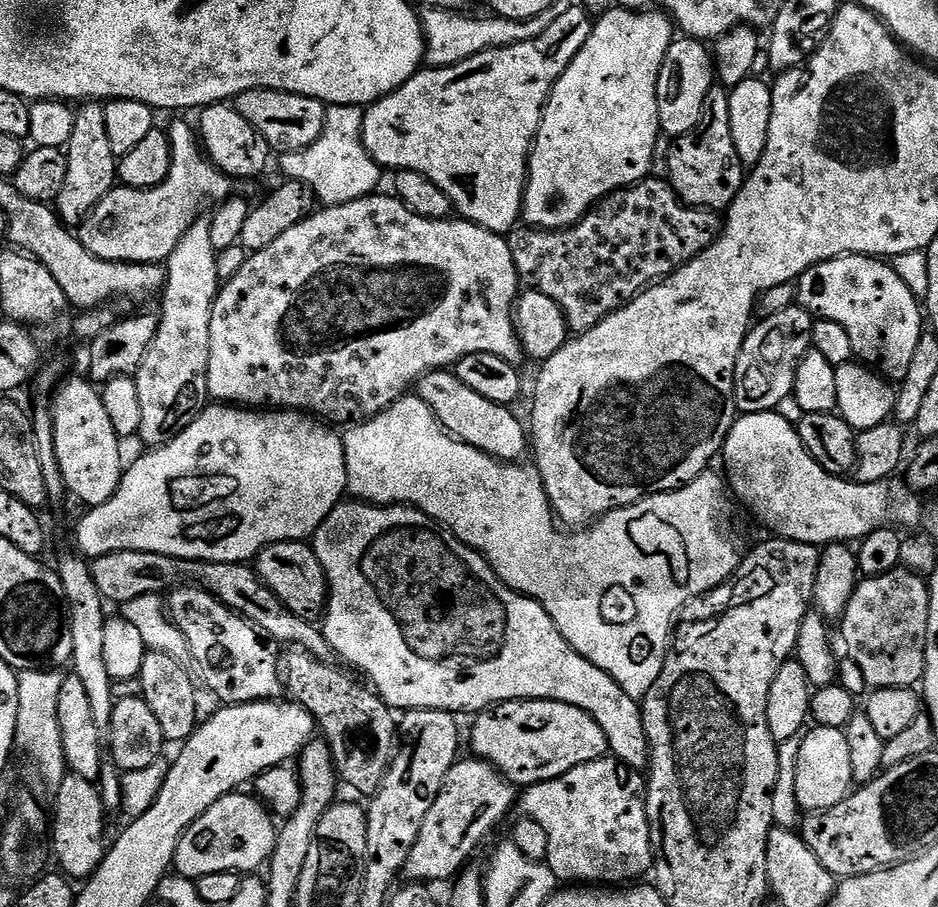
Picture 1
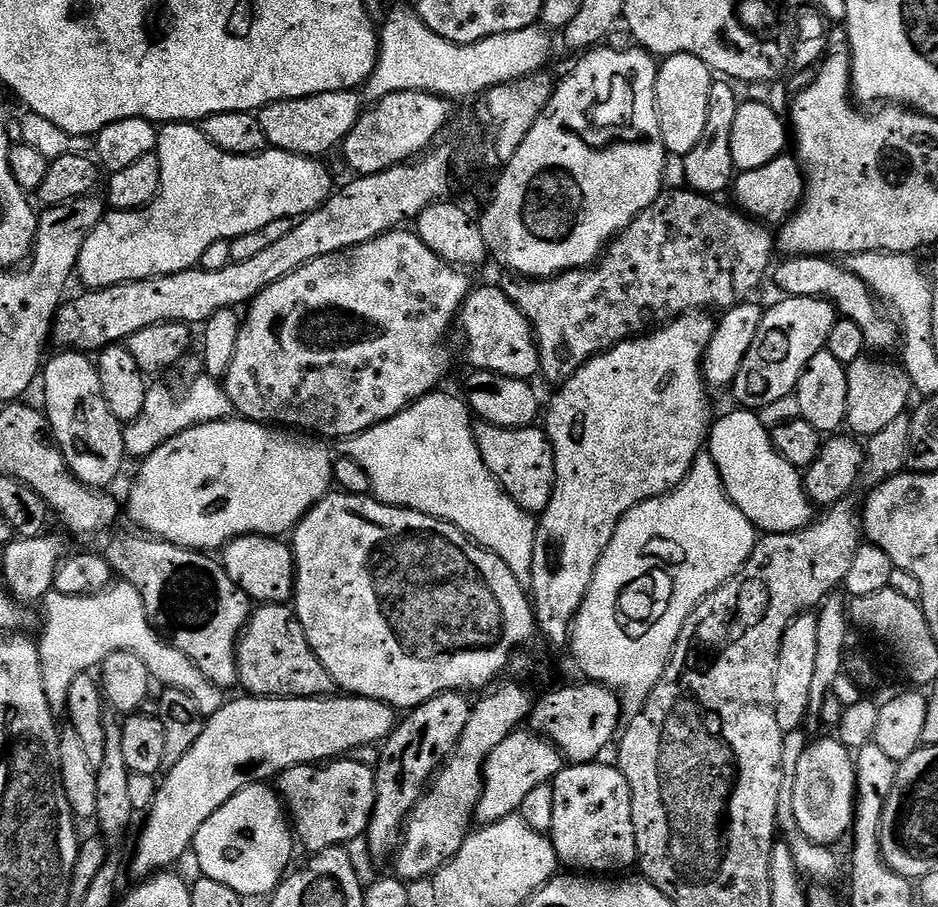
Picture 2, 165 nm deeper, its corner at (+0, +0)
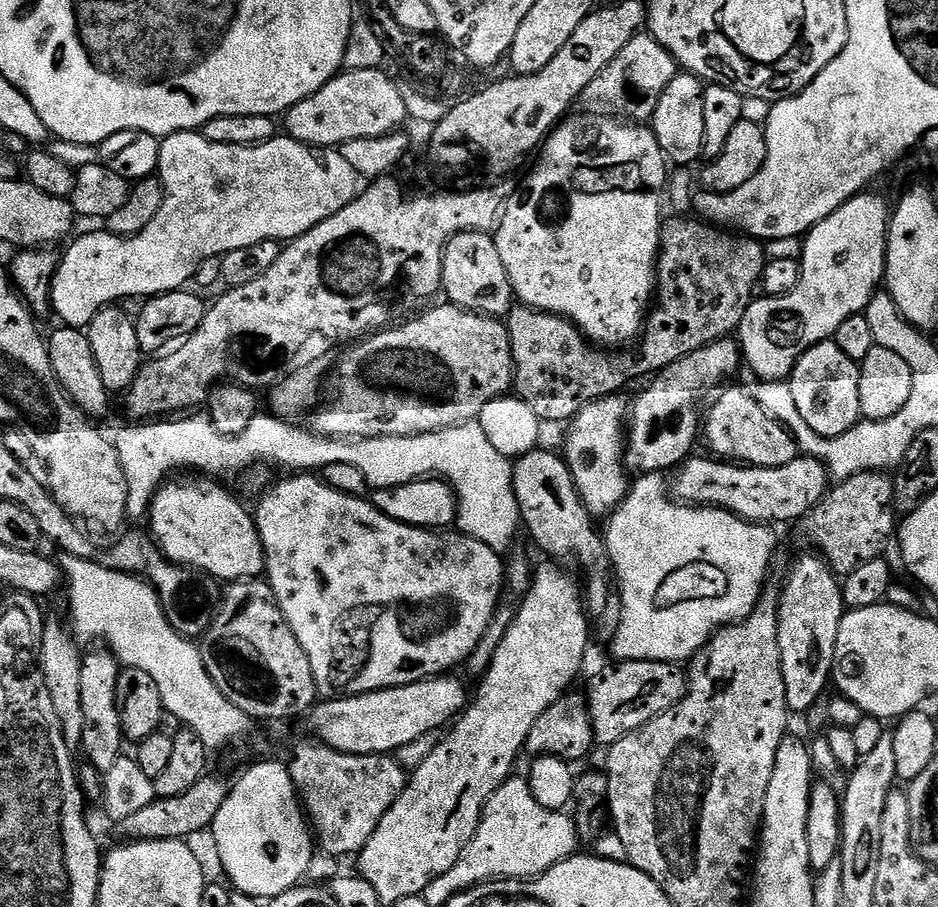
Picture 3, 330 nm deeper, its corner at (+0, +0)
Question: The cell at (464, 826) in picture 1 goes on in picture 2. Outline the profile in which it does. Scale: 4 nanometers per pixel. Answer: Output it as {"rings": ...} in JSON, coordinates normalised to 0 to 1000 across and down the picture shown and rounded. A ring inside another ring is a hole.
{"rings":[[[566,805],[544,808],[534,820],[527,822],[520,839],[516,841],[516,874],[512,877],[507,890],[506,907],[515,911],[551,899],[565,871],[587,862],[602,845],[603,839],[597,826],[588,817]]]}

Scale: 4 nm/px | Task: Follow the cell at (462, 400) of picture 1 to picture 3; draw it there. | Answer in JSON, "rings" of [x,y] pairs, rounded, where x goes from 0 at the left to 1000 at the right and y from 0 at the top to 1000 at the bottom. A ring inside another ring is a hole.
{"rings":[[[572,496],[549,504],[546,514],[548,545],[558,581],[563,581],[567,595],[581,609],[581,614],[597,620],[615,617],[627,630],[625,670],[632,680],[640,679],[655,666],[655,644],[650,638],[650,619],[643,590],[635,588],[632,570],[618,552],[612,527],[600,502]]]}

